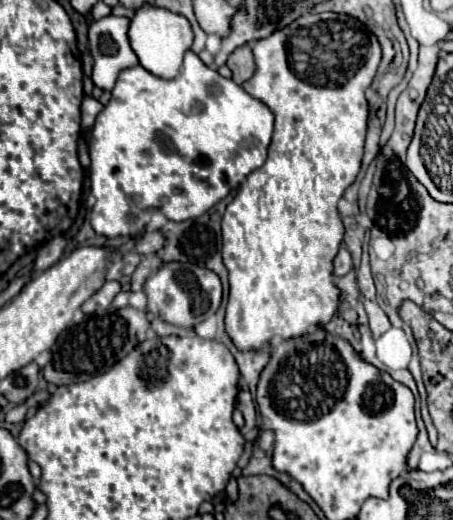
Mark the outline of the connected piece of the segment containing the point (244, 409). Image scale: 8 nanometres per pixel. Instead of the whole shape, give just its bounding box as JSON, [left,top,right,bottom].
[237,392,256,434]

